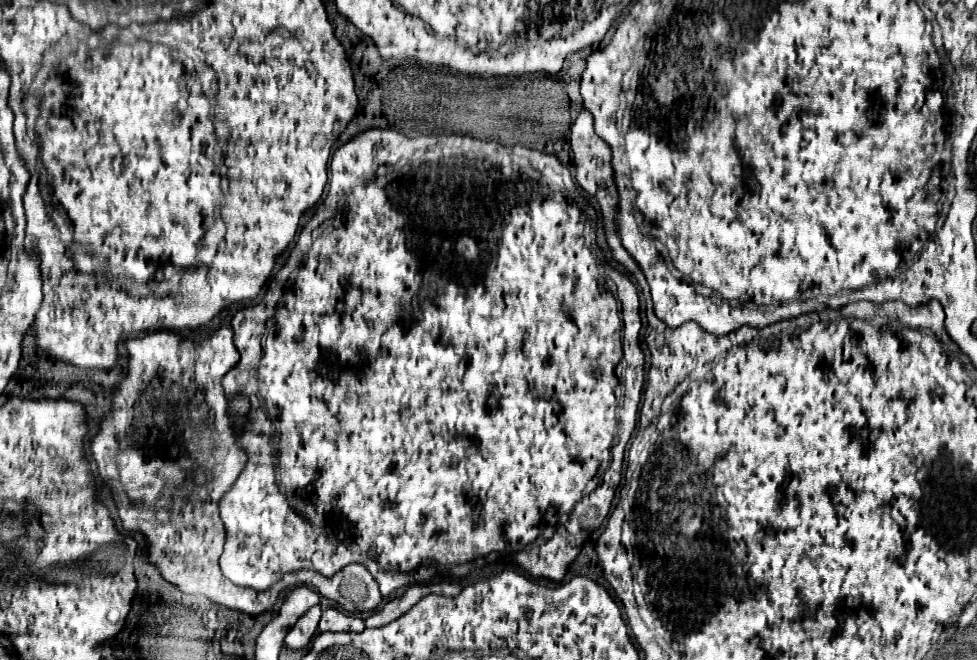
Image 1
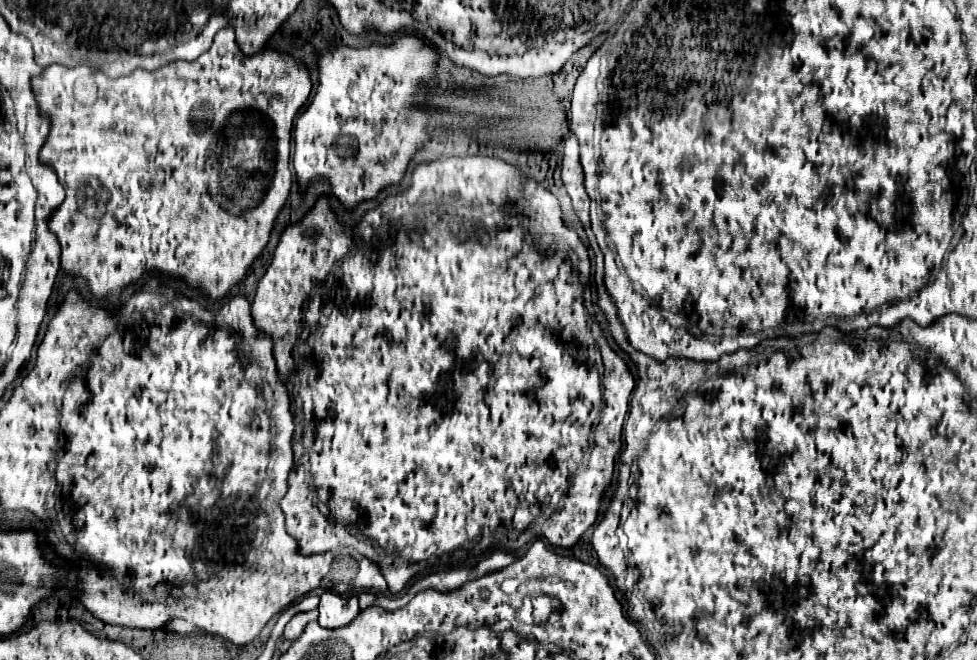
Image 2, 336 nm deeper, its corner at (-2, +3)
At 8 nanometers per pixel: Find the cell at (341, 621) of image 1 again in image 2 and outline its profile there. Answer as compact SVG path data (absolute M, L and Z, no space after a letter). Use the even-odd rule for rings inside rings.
M332 591L322 593L320 605L318 605L320 617L318 623L324 629L338 629L342 625L348 625L358 615L358 597L356 595L338 595Z

